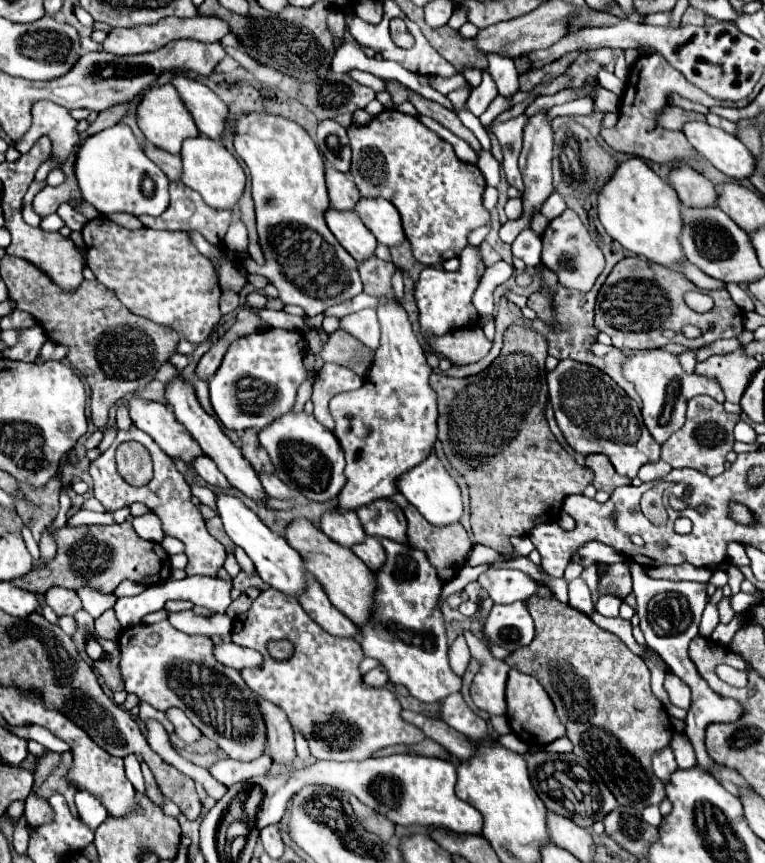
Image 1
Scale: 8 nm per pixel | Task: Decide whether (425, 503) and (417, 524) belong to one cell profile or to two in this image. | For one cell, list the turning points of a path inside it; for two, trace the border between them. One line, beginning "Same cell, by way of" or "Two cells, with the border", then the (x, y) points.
Two cells, with the border (398, 492), (404, 495), (422, 514), (422, 517), (432, 523), (432, 525), (442, 526), (460, 522)

